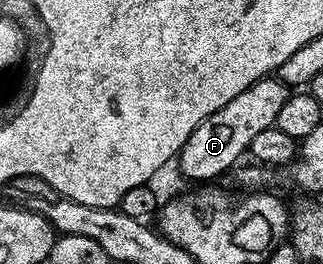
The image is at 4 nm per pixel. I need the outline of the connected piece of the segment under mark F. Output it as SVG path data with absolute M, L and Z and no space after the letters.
M279 77L259 79L250 85L250 89L242 89L234 101L226 101L218 113L210 113L210 117L190 133L190 141L186 141L178 156L181 173L188 179L200 179L196 181L219 180L216 178L223 171L230 170L232 166L235 168L241 162L239 159L251 148L256 134L276 126L278 112L282 105L286 105L289 94L290 89Z

